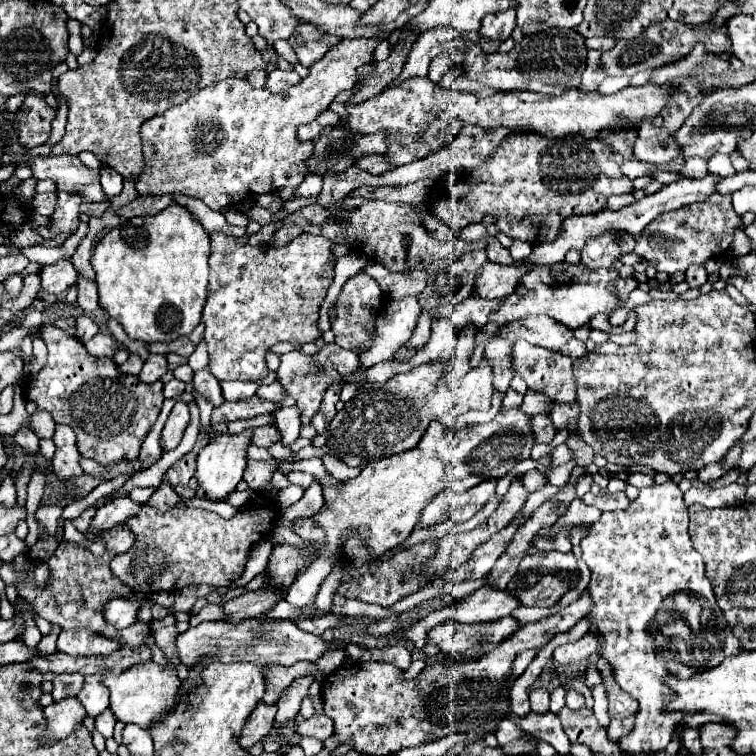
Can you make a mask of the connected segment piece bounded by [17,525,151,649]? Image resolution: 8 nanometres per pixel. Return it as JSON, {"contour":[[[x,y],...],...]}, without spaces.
{"contour":[[[115,525],[113,529],[101,533],[101,537],[107,541],[107,553],[103,557],[95,557],[93,553],[89,553],[89,549],[85,549],[79,543],[61,541],[57,551],[49,559],[45,559],[45,563],[51,567],[49,585],[43,591],[35,589],[33,577],[31,577],[31,571],[33,571],[35,563],[31,563],[29,565],[29,575],[25,577],[25,583],[17,585],[19,595],[33,607],[35,615],[59,625],[61,629],[87,627],[87,629],[91,629],[91,631],[95,631],[95,633],[99,633],[107,639],[119,641],[125,647],[141,649],[141,647],[145,647],[145,639],[151,635],[151,629],[147,629],[147,627],[115,629],[101,615],[101,609],[109,599],[131,595],[131,591],[125,585],[121,585],[121,581],[117,577],[113,577],[113,573],[109,571],[109,561],[111,561],[113,555],[125,553],[135,543],[135,537],[133,537],[131,531],[125,529],[125,525]]]}

